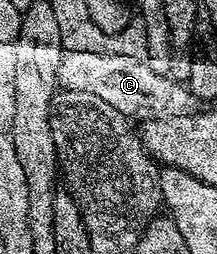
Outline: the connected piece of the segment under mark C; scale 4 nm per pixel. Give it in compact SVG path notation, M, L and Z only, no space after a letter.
M89 50L64 51L60 65L56 72L58 87L64 92L73 94L94 94L101 102L109 102L113 110L128 118L137 116L140 121L146 122L160 116L186 116L194 113L197 101L186 83L171 79L170 75L162 76L155 74L149 68L145 59L137 56L126 56L125 54L97 54Z

